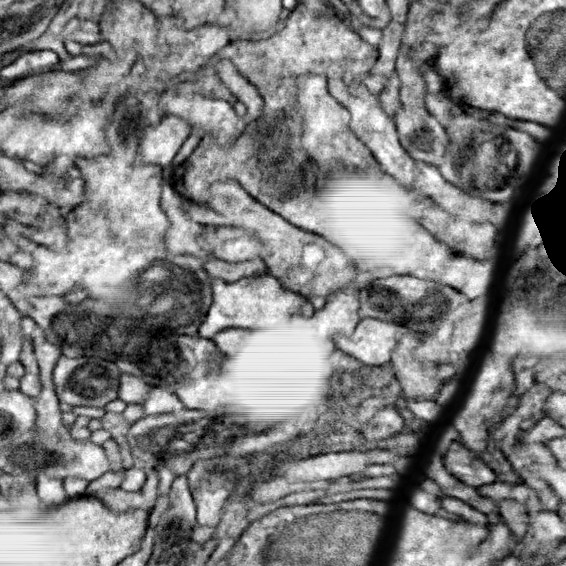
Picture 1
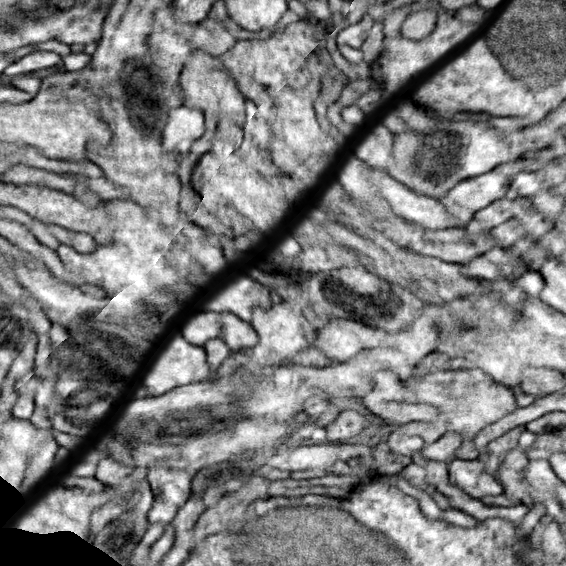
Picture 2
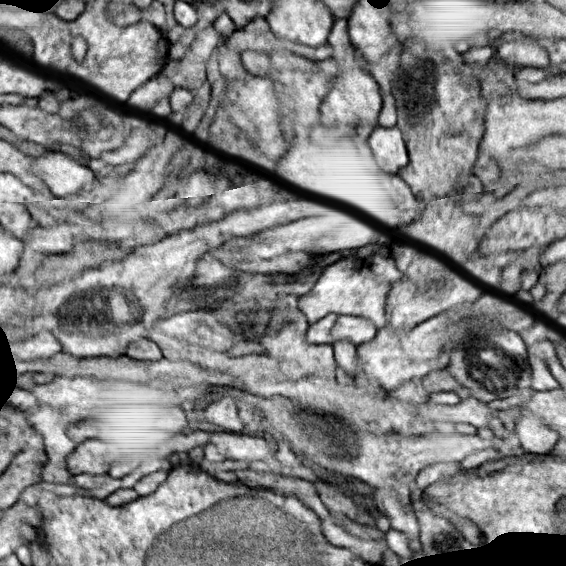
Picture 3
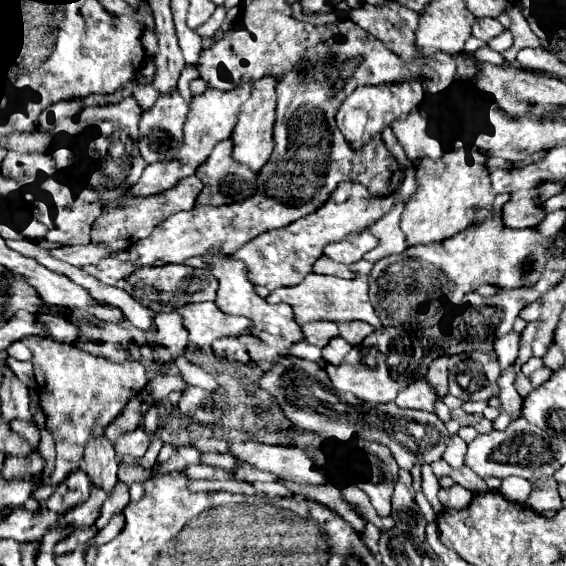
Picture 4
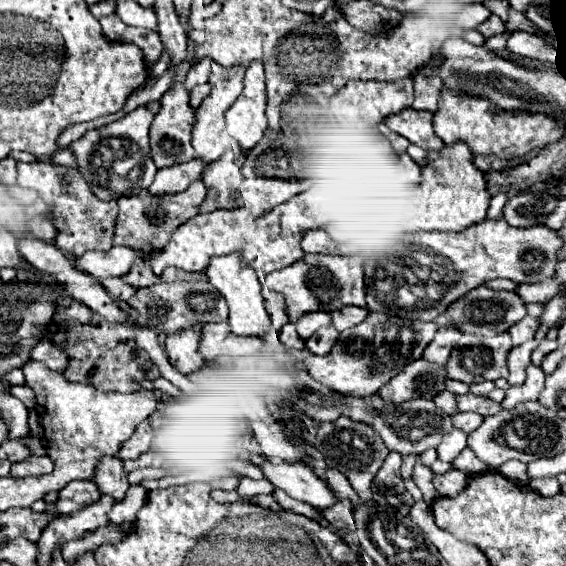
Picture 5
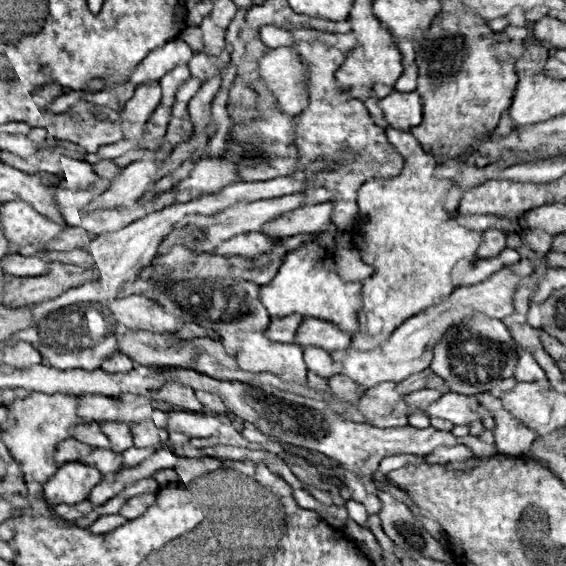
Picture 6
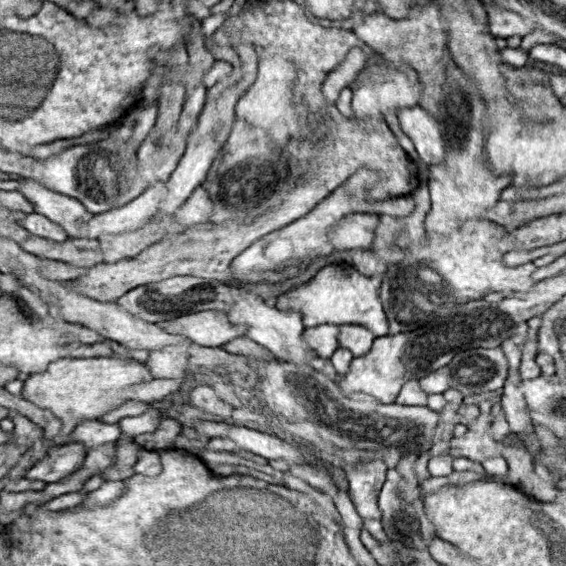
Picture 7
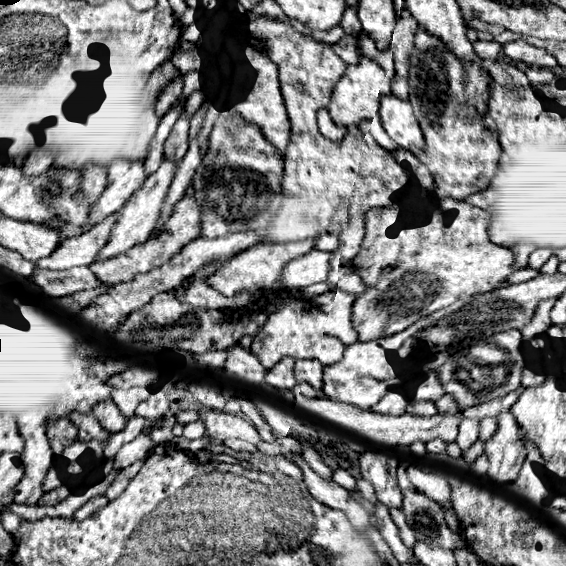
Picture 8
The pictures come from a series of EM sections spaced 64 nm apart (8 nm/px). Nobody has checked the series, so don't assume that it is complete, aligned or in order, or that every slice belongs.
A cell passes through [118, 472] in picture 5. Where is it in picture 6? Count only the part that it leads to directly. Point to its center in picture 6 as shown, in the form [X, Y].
[90, 434]

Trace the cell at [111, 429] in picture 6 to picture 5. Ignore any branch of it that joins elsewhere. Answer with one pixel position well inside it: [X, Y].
[141, 442]

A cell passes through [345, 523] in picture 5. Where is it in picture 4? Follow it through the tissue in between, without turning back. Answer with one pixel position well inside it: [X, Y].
[362, 504]

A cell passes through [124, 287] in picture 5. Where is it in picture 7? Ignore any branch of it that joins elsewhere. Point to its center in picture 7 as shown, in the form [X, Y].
[327, 149]

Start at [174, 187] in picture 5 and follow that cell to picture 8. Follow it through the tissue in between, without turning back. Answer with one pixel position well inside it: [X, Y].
[76, 252]

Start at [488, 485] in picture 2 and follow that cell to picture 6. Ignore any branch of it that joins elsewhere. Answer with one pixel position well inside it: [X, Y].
[73, 482]

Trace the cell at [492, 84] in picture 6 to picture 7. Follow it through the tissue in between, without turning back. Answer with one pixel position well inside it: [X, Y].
[465, 187]

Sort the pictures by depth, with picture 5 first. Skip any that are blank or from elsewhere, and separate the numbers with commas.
5, 4, 1, 7, 2, 8, 3, 6

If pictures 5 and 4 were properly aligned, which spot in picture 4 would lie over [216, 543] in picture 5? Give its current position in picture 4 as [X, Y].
[199, 537]

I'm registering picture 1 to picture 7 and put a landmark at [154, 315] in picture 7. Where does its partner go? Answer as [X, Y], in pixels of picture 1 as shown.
[430, 322]

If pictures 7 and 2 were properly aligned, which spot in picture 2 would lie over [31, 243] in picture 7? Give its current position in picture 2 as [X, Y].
[505, 234]

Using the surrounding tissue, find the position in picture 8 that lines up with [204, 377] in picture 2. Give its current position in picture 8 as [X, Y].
[324, 394]

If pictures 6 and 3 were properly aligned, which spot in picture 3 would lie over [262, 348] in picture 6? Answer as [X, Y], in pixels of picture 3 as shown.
[300, 353]

